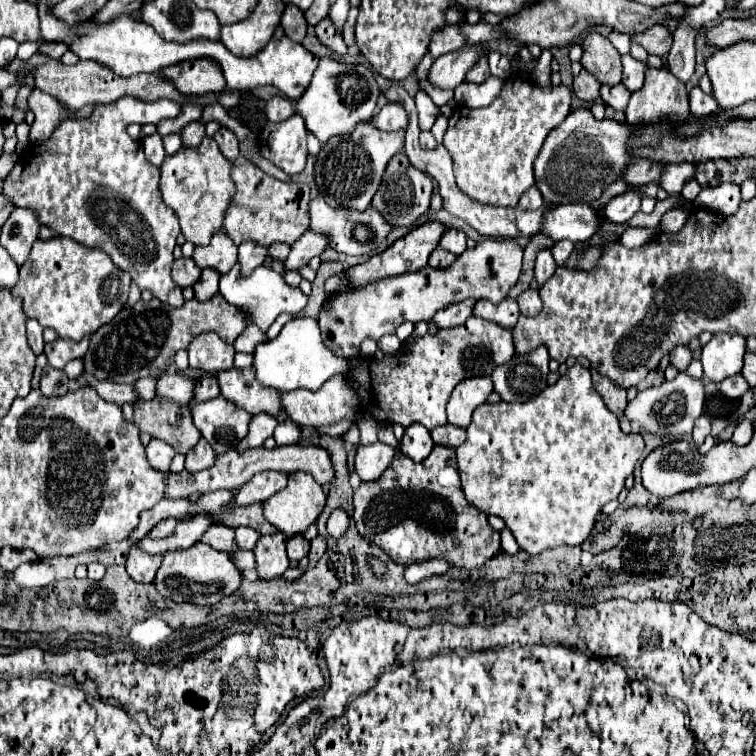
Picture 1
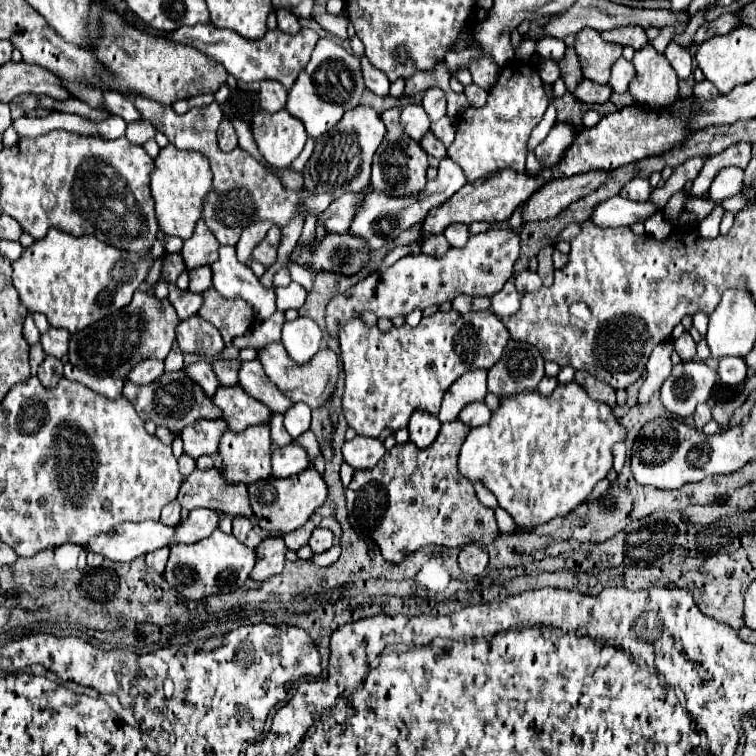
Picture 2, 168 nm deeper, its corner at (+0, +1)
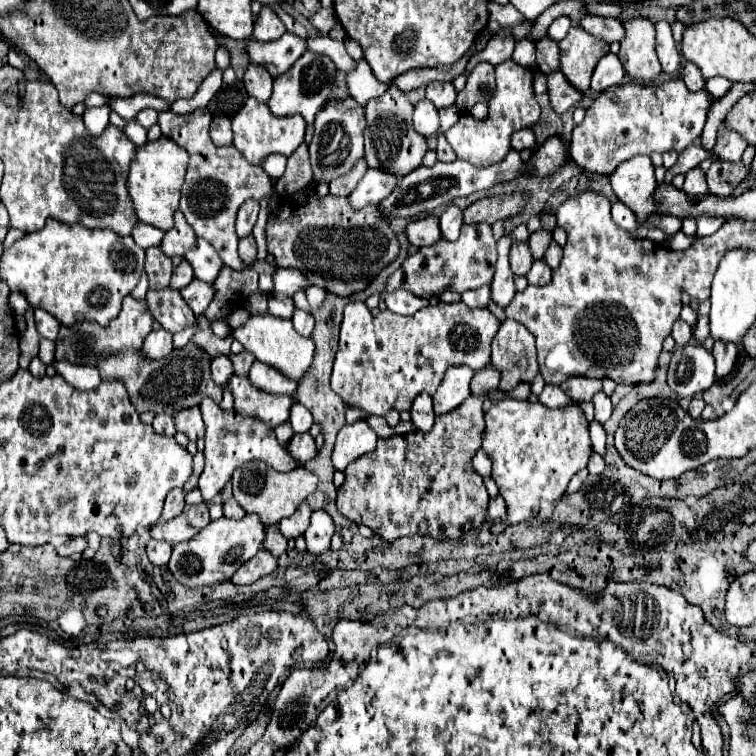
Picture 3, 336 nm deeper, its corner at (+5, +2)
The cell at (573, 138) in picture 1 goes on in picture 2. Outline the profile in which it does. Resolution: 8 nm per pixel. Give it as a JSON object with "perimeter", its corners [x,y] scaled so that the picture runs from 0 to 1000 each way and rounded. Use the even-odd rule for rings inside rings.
{"perimeter":[[[753,160],[734,163],[721,187],[708,197],[708,208],[716,221],[734,221],[737,216],[742,216],[742,205],[747,202],[747,194],[758,189],[758,179],[763,179],[763,173],[766,171]]]}

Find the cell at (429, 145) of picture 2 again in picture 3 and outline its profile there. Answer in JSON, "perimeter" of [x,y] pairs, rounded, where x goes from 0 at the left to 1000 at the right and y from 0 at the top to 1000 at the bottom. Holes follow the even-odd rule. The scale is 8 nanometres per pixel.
{"perimeter":[[[587,177],[579,180],[577,204],[579,204],[579,212],[582,212],[582,214],[601,214],[601,212],[603,212],[603,201],[598,198],[598,193],[593,190],[593,185],[590,185]]]}

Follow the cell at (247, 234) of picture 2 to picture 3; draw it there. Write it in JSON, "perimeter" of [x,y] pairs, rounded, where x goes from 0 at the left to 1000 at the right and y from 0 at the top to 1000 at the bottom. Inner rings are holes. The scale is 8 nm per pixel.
{"perimeter":[[[328,262],[328,267],[323,267],[323,272],[317,272],[315,286],[312,286],[315,315],[323,315],[333,307],[336,296],[339,296],[339,288],[341,288],[341,278],[344,278],[344,270],[333,267],[333,262]]]}

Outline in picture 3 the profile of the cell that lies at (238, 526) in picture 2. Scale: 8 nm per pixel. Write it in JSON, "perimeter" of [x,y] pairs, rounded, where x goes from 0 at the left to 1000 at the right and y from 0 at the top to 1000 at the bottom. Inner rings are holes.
{"perimeter":[[[307,659],[302,664],[296,664],[296,683],[299,685],[310,685],[310,688],[317,688],[325,683],[325,677],[320,675],[320,669]]]}

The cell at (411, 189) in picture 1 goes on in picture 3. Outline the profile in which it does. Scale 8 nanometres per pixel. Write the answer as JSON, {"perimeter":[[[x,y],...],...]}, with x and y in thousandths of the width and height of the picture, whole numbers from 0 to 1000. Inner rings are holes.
{"perimeter":[[[513,114],[513,119],[505,127],[487,132],[487,138],[481,140],[487,167],[481,172],[481,196],[489,222],[503,222],[524,233],[534,233],[558,217],[558,206],[566,193],[563,183],[553,177],[545,167],[545,146],[548,140],[542,138],[540,127],[524,114]]]}

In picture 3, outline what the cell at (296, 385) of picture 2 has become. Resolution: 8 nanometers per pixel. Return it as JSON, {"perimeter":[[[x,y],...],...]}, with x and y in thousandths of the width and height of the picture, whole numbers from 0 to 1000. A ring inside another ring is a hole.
{"perimeter":[[[349,413],[349,415],[331,415],[331,421],[320,431],[310,434],[307,444],[325,463],[331,463],[339,471],[339,476],[368,487],[373,495],[378,495],[381,500],[386,500],[392,505],[397,505],[397,500],[407,489],[407,484],[413,481],[415,452],[410,447],[402,447],[402,444],[392,442],[392,437],[386,431],[386,423],[360,421],[360,415],[354,415],[354,413]]]}

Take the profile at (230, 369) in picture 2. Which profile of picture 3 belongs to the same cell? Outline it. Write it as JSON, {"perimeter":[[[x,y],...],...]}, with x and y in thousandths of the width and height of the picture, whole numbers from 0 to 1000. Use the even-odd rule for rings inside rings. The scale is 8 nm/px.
{"perimeter":[[[323,463],[317,468],[304,468],[304,474],[310,479],[312,495],[328,495],[328,489],[331,489],[331,484],[336,479],[336,474],[333,474],[333,468],[328,468],[328,463]]]}

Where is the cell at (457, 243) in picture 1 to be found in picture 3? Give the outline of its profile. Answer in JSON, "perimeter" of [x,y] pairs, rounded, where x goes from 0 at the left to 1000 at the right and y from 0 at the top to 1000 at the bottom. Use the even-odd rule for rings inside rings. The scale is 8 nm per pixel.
{"perimeter":[[[603,270],[590,272],[590,278],[582,283],[582,304],[590,317],[603,317],[608,312],[611,296],[611,278]]]}

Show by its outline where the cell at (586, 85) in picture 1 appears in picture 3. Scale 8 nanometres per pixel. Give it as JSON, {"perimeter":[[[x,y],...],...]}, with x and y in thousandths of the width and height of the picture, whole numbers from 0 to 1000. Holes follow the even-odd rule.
{"perimeter":[[[720,48],[717,53],[712,53],[709,56],[709,82],[712,82],[712,90],[720,98],[728,98],[728,95],[741,93],[741,66],[738,66],[738,56],[733,56],[725,48]]]}

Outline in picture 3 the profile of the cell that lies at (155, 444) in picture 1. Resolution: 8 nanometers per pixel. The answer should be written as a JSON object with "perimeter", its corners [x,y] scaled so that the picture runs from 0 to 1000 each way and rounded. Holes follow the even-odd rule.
{"perimeter":[[[206,548],[201,563],[204,563],[204,569],[206,569],[209,574],[220,574],[220,577],[230,577],[230,574],[233,574],[230,553],[222,550],[222,548]]]}

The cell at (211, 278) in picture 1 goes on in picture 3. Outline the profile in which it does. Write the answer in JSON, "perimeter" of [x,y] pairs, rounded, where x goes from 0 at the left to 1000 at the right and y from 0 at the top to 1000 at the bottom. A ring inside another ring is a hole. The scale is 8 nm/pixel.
{"perimeter":[[[241,344],[238,352],[230,354],[230,362],[228,362],[228,370],[225,370],[225,381],[228,381],[228,384],[241,384],[241,381],[249,378],[254,370],[257,370],[254,352],[251,352],[246,344]]]}

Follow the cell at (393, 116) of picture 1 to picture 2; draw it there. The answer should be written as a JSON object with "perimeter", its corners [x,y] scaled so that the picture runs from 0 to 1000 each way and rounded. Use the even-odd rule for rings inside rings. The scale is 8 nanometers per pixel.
{"perimeter":[[[549,136],[530,142],[530,165],[533,165],[536,176],[549,187],[554,187],[570,168],[567,155],[560,147],[560,142],[549,139]]]}

